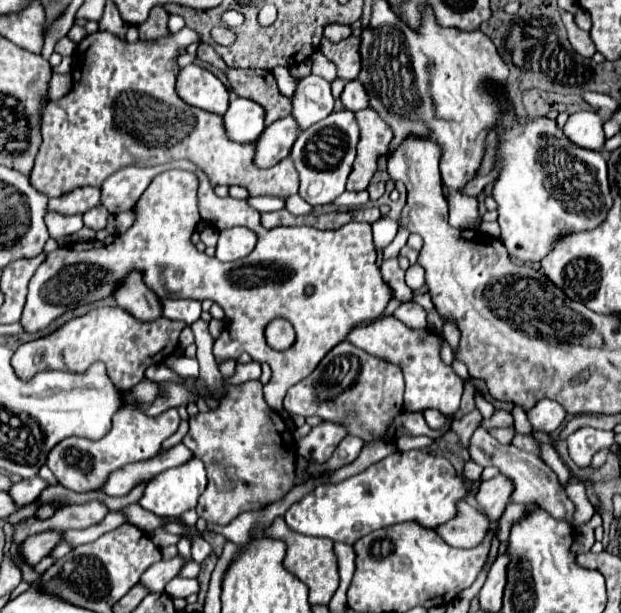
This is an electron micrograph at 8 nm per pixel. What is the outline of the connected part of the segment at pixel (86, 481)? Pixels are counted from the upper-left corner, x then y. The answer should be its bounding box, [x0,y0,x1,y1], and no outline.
[46,380,180,492]

